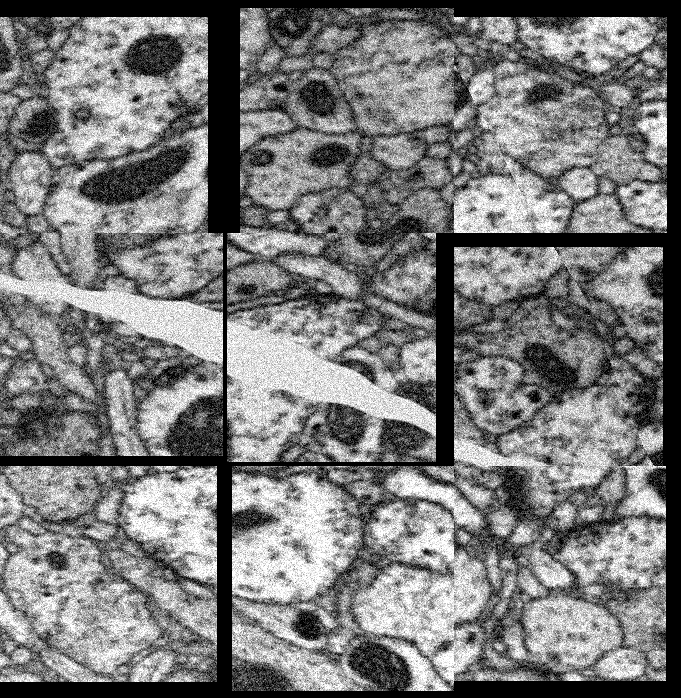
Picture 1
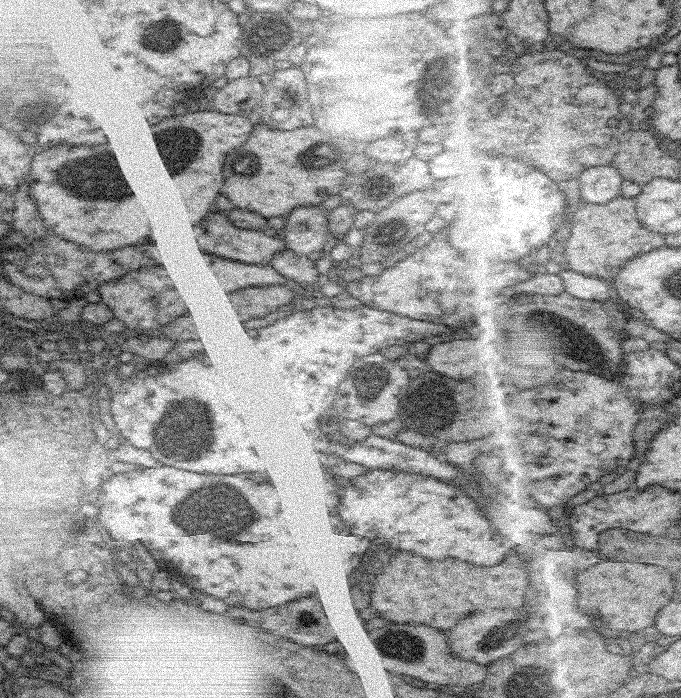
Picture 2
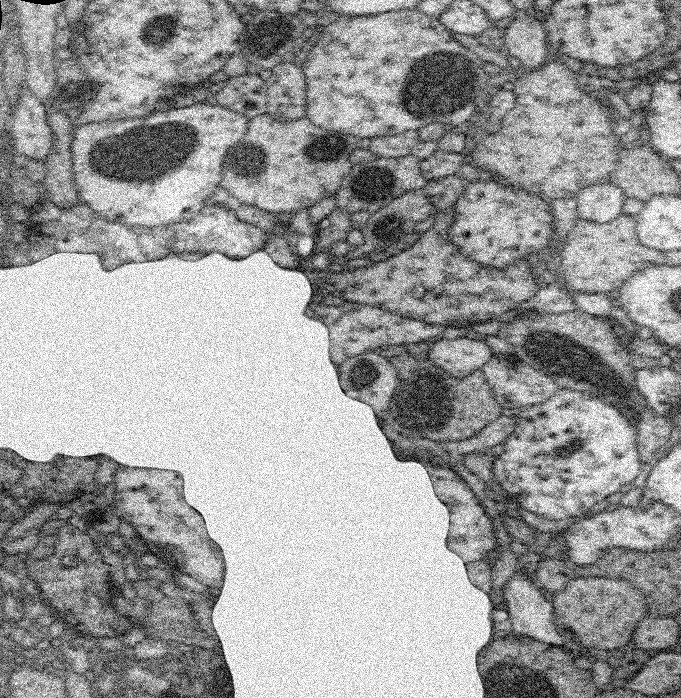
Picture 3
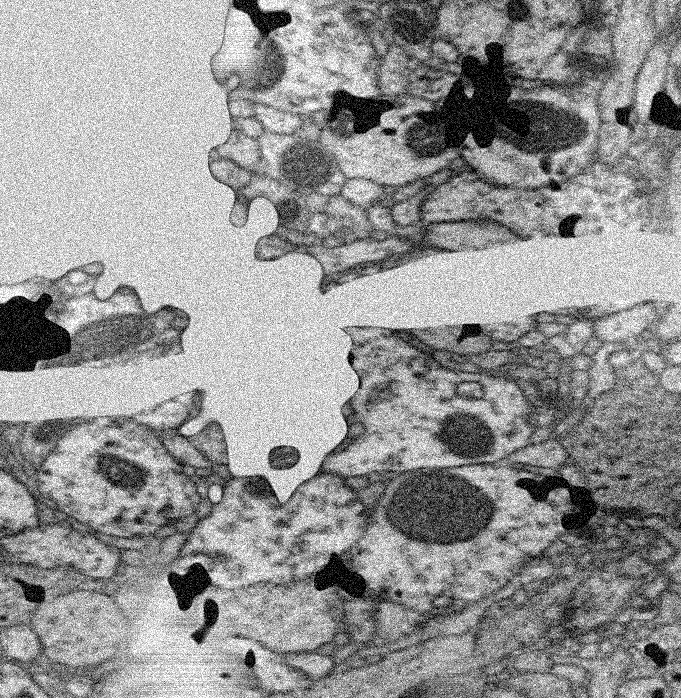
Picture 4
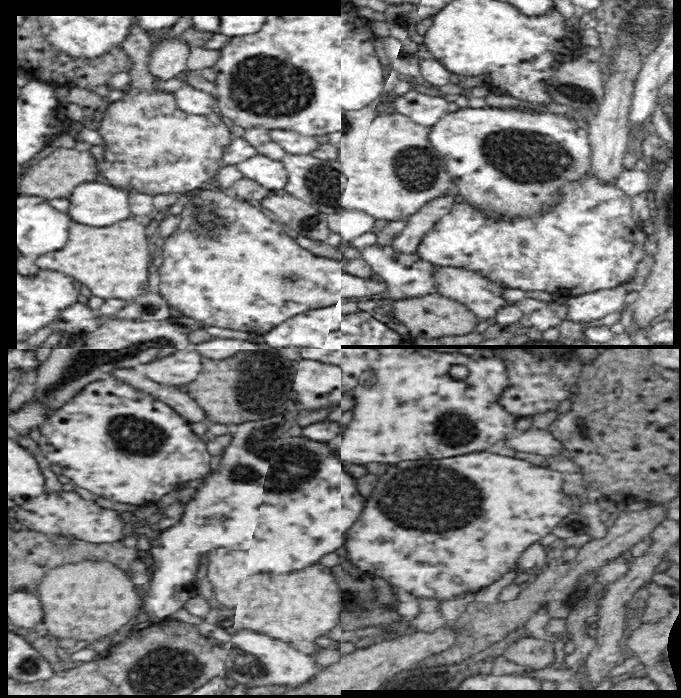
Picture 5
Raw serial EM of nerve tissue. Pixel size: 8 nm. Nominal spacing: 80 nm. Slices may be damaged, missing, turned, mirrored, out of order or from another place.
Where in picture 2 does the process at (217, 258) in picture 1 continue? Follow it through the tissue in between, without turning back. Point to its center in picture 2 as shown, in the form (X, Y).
(148, 300)

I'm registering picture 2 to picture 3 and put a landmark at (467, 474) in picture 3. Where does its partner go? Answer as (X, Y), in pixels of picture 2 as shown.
(471, 476)

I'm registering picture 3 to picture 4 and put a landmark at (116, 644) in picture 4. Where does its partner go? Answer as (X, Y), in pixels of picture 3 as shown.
(566, 629)

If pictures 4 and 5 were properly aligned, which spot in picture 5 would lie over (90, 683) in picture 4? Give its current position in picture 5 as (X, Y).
(100, 652)

